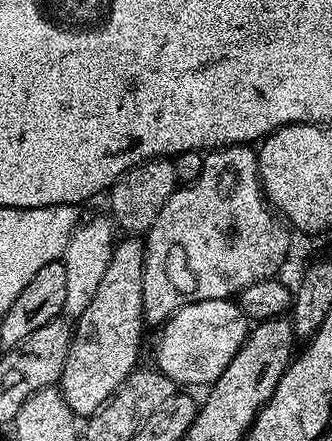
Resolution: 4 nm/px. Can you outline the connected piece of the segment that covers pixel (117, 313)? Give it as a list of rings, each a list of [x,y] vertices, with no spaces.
[[[136,236],[121,239],[113,245],[110,265],[98,283],[94,300],[90,300],[86,312],[75,319],[66,368],[58,383],[66,404],[70,404],[73,414],[77,416],[97,414],[138,366],[136,357],[140,354],[140,341],[146,331],[142,300],[144,244]]]

